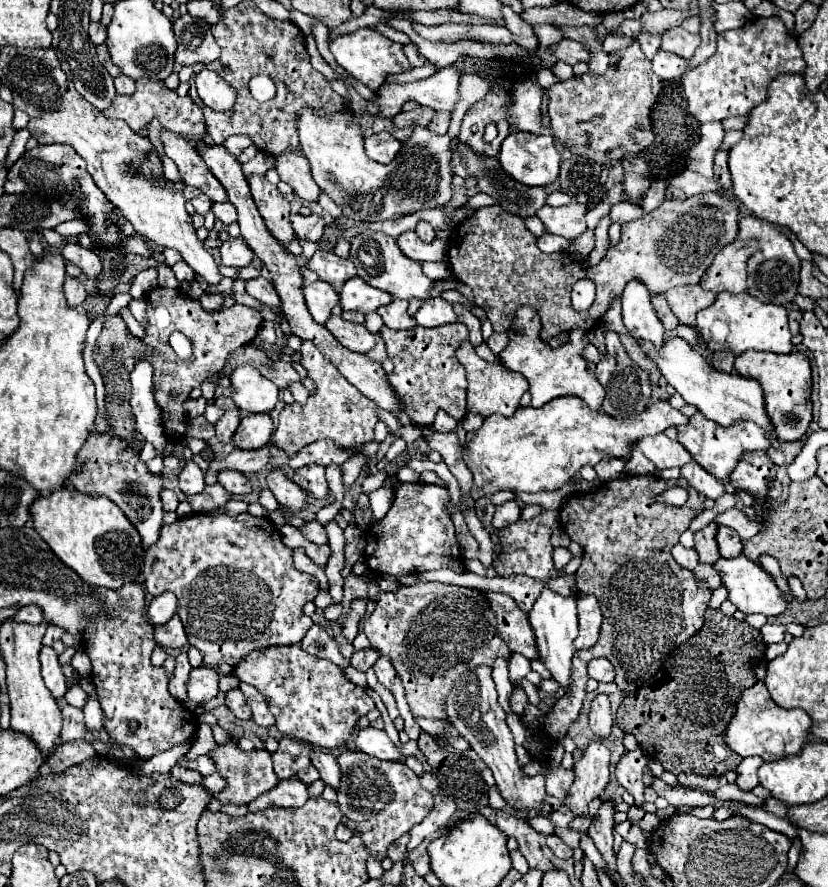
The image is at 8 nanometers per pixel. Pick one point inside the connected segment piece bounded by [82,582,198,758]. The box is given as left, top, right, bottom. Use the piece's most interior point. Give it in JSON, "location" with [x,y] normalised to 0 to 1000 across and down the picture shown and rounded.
{"location":[144,726]}

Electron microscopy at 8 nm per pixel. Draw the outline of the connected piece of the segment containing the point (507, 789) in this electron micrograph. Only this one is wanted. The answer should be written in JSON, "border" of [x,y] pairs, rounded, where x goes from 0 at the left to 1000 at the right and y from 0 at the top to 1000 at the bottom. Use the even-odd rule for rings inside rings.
{"border":[[[575,751],[572,755],[568,755],[568,767],[548,769],[539,787],[539,807],[553,823],[553,830],[563,832],[568,843],[594,868],[606,900],[621,911],[633,911],[640,915],[640,920],[650,920],[652,904],[659,897],[657,875],[647,877],[647,875],[635,875],[630,870],[630,864],[626,861],[623,850],[621,850],[618,825],[611,818],[611,803],[601,794],[599,773],[592,760],[594,760],[594,751]]]}

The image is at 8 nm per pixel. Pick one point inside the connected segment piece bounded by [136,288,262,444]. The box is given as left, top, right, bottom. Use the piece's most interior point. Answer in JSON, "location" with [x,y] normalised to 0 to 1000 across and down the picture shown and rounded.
{"location":[258,378]}

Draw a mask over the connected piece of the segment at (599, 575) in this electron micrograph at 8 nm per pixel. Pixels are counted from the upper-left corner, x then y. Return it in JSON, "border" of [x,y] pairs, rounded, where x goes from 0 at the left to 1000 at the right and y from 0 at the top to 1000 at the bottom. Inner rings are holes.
{"border":[[[754,534],[746,541],[727,546],[717,557],[691,557],[676,573],[676,591],[691,611],[703,616],[703,636],[696,649],[700,670],[717,670],[725,679],[729,701],[720,728],[700,733],[691,744],[688,780],[679,785],[657,809],[659,830],[671,839],[684,828],[688,816],[698,809],[709,784],[709,749],[717,742],[734,742],[744,755],[742,771],[754,785],[766,782],[771,773],[780,771],[802,749],[804,740],[850,703],[857,665],[845,665],[836,645],[819,638],[809,618],[819,613],[819,604],[833,593],[836,584],[845,579],[853,561],[819,539],[800,541],[795,537]],[[821,548],[831,552],[826,570],[797,568],[795,557]]]}

